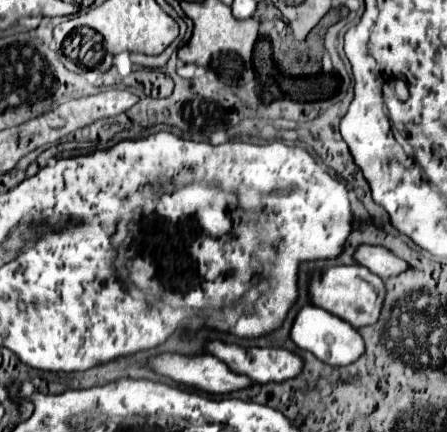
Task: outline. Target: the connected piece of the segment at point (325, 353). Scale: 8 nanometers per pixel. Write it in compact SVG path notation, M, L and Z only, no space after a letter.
M303 306L293 322L291 328L291 340L301 348L301 350L309 350L313 352L319 360L323 360L329 366L349 366L353 364L357 358L361 358L361 354L365 352L365 344L361 334L349 326L349 322L343 322L341 318L329 314L327 310L321 310L317 306Z

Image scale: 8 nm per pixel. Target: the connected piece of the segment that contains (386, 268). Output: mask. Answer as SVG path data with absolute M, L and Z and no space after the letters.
M361 246L355 252L355 260L383 280L391 276L399 276L411 268L403 258L395 256L391 250L381 246Z

